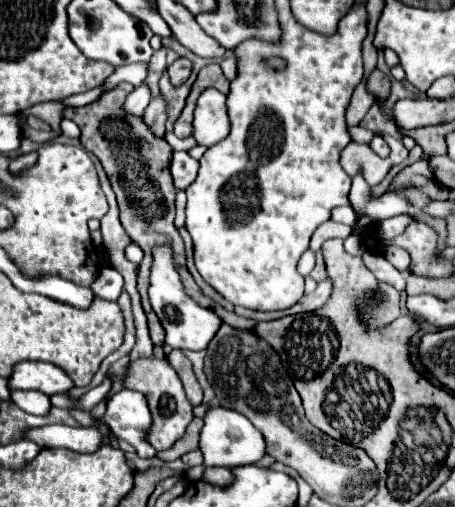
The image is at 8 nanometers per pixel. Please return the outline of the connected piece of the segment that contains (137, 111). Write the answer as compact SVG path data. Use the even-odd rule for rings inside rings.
M141 84L139 88L135 88L125 102L125 112L131 116L141 116L147 108L147 104L151 102L151 90L147 88L147 84Z

